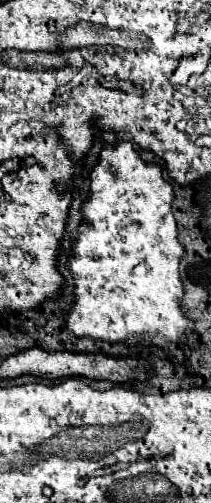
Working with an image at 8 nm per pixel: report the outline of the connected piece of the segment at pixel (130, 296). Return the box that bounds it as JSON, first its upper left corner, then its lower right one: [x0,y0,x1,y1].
[65,142,195,342]

